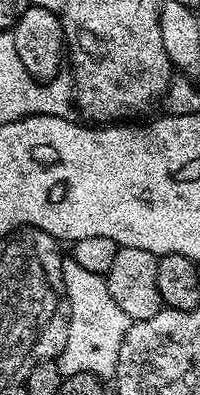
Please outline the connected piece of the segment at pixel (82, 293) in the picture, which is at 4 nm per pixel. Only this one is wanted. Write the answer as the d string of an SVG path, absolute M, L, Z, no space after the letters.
M74 258L63 261L63 281L71 316L68 319L69 338L65 342L63 352L57 357L60 372L64 377L73 374L114 377L121 342L125 342L125 334L130 330L133 321L114 302L106 279L77 266Z

